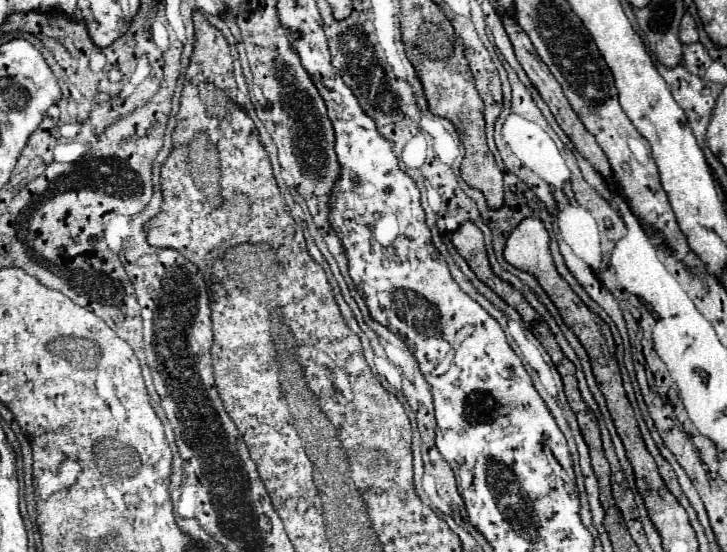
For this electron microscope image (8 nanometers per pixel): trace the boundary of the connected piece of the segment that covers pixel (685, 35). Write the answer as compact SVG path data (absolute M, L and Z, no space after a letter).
M686 12L682 22L680 22L680 42L682 44L692 44L698 42L698 30L696 30L696 22L694 18Z

